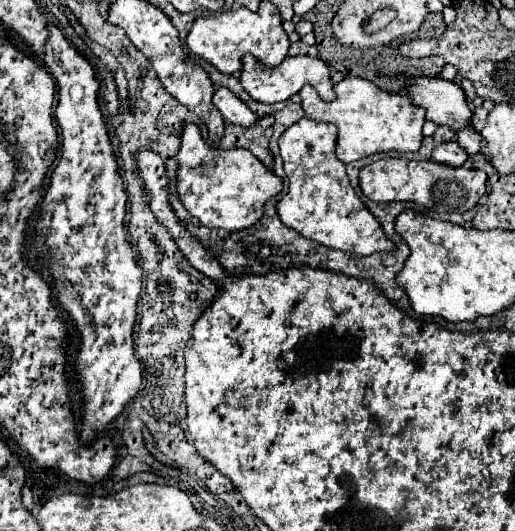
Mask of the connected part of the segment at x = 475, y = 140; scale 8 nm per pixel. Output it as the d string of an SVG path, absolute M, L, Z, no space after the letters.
M465 124L463 128L459 128L455 132L457 136L457 144L463 146L467 150L467 154L477 154L479 152L479 146L481 146L481 136L479 132L475 130L473 124Z

